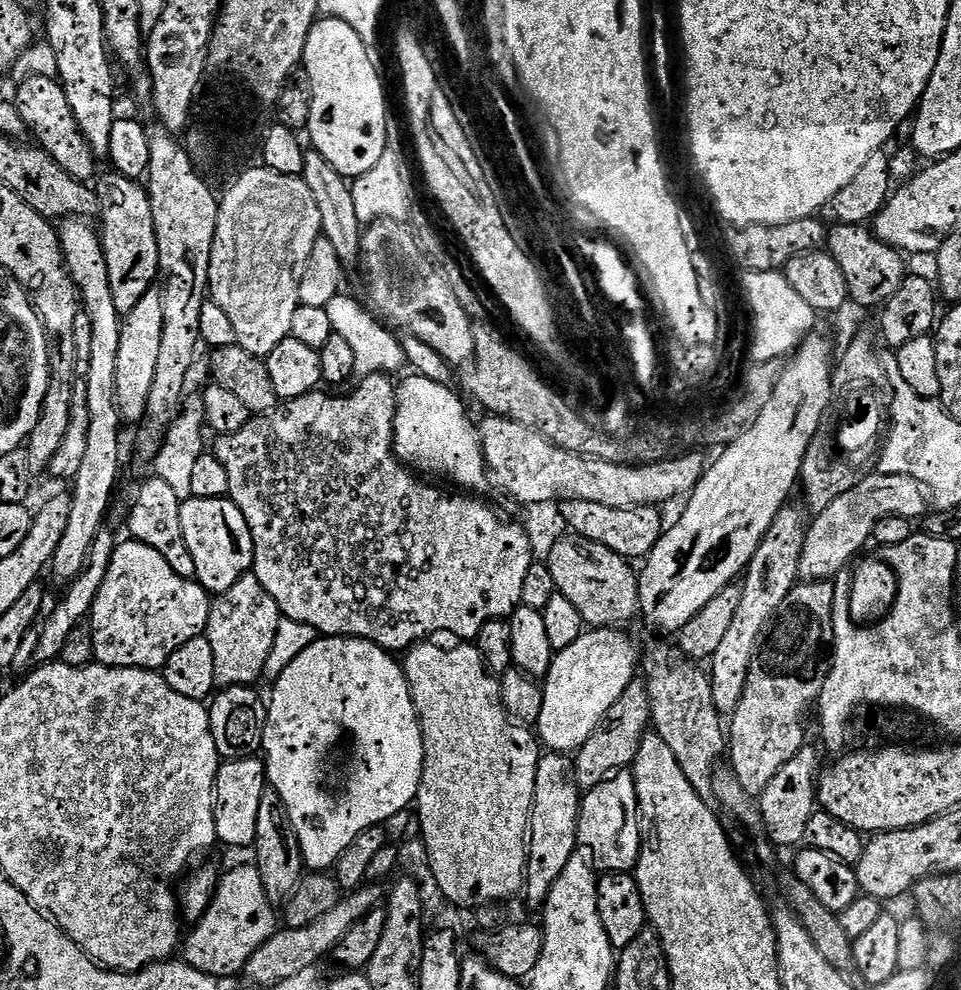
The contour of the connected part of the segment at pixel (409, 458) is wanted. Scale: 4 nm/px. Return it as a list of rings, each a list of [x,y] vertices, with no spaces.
[[[408,376],[399,381],[396,389],[396,417],[394,418],[394,438],[392,439],[396,456],[403,464],[420,474],[433,472],[436,476],[445,476],[453,480],[460,490],[489,487],[488,466],[484,463],[484,448],[480,444],[477,425],[472,425],[464,404],[444,384],[431,380],[428,376]]]

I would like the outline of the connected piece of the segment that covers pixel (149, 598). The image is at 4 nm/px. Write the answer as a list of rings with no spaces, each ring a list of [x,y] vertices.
[[[131,538],[125,541],[115,545],[108,573],[91,608],[95,663],[160,670],[178,646],[205,635],[212,600],[201,584],[174,574],[158,550]]]

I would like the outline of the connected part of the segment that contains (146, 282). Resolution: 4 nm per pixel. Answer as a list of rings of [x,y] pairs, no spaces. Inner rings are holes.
[[[108,170],[103,176],[104,173],[94,184],[100,203],[98,235],[106,254],[106,270],[110,274],[110,294],[114,294],[114,306],[121,314],[126,314],[142,302],[146,293],[153,291],[155,284],[152,283],[155,280],[157,283],[161,275],[158,238],[147,187],[140,180],[131,180],[115,170]]]

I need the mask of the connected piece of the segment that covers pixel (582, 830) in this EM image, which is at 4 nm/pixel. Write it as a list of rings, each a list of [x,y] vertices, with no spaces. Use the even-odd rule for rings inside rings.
[[[631,771],[613,772],[598,782],[598,786],[583,793],[577,834],[579,843],[601,873],[632,872],[635,869],[640,861],[640,803],[636,779]]]

